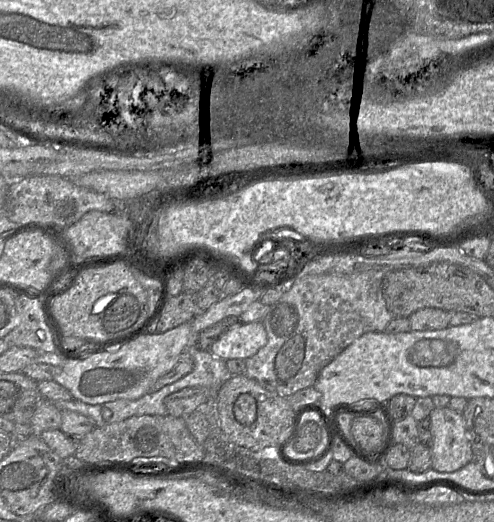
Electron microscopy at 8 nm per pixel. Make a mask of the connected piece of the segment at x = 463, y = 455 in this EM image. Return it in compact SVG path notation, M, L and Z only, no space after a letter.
M449 407L435 408L429 415L433 436L432 468L457 471L473 460L473 451L463 413Z

